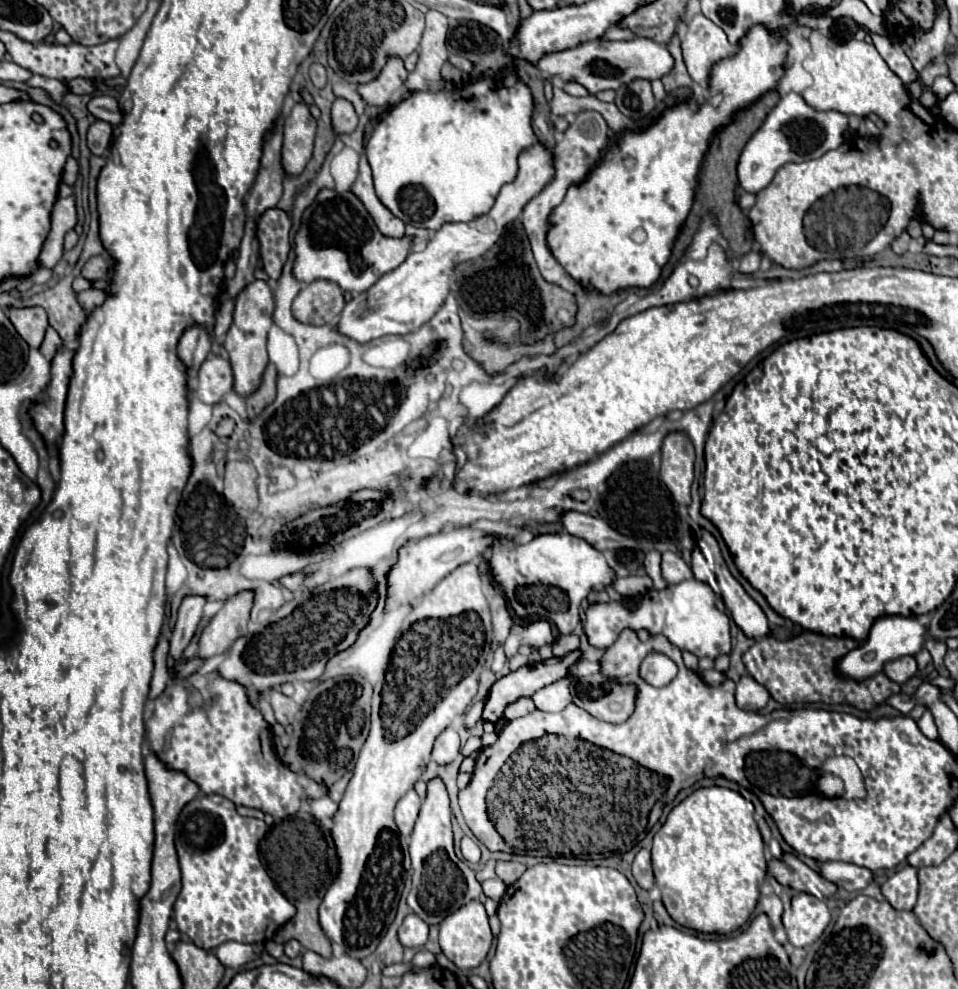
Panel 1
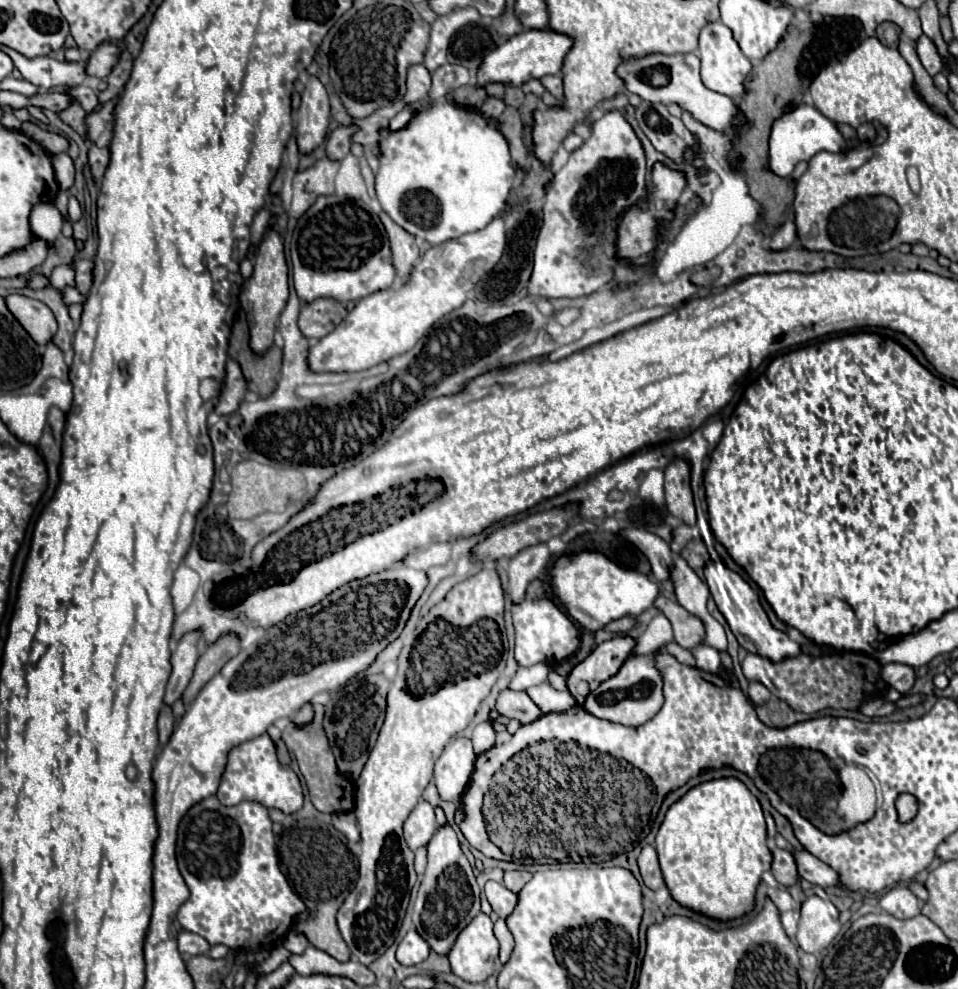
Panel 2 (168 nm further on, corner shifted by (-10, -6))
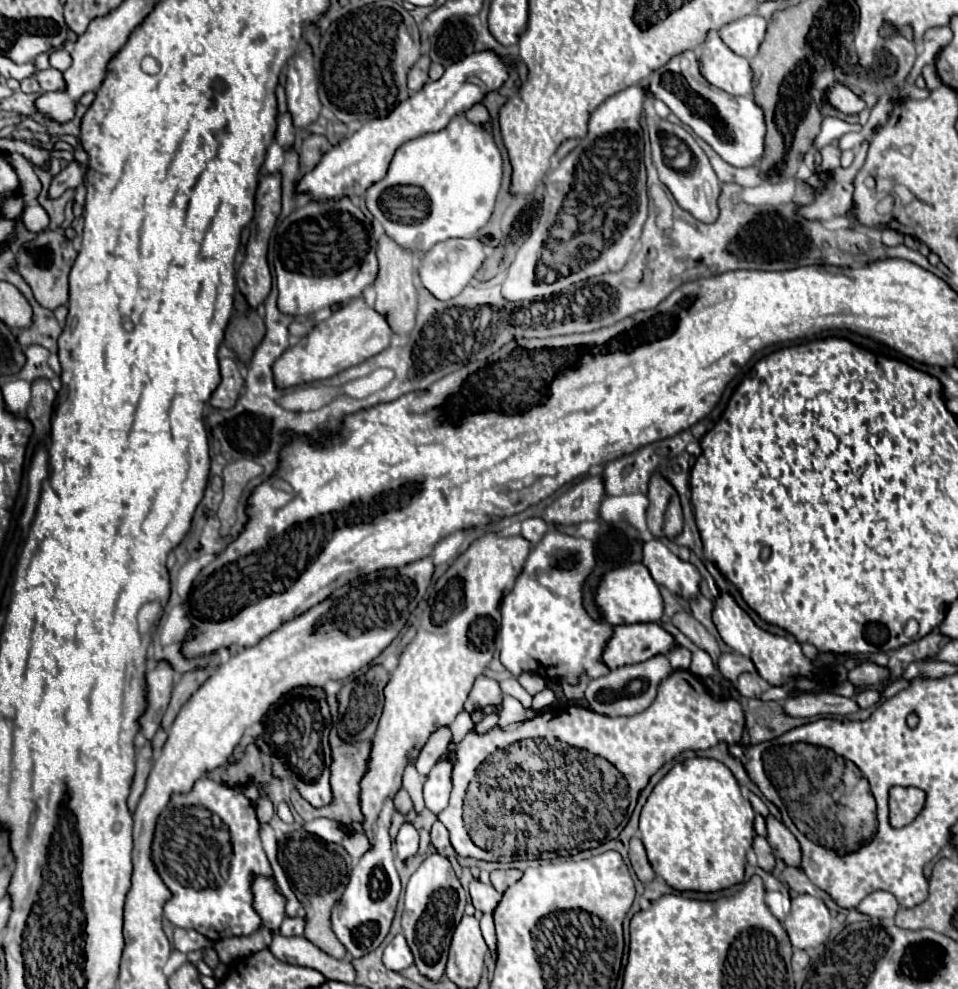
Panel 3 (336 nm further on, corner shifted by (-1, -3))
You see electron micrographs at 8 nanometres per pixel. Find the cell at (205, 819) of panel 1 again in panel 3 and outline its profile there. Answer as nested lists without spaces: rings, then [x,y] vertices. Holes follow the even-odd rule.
[[[202,777],[194,783],[190,793],[174,793],[166,809],[158,815],[152,839],[154,867],[172,893],[172,897],[164,903],[164,917],[176,927],[202,933],[210,941],[254,933],[260,927],[260,917],[252,909],[252,877],[272,875],[258,837],[258,829],[260,823],[256,819],[256,803],[246,799],[238,787],[228,787]]]

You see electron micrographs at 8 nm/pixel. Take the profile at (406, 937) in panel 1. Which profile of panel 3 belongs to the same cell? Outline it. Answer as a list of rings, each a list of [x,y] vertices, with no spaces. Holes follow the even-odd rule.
[[[398,933],[398,935],[394,937],[394,941],[384,949],[384,957],[382,957],[382,961],[384,961],[386,969],[390,969],[390,971],[398,971],[398,973],[414,963],[412,953],[410,953],[410,949],[408,949],[406,939],[404,939],[402,933]]]

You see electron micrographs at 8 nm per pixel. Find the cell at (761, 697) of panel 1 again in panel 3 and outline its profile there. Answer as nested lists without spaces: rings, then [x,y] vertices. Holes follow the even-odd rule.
[[[742,673],[738,677],[738,685],[736,685],[738,693],[744,697],[760,697],[764,691],[764,685],[760,683],[760,679],[752,673]]]

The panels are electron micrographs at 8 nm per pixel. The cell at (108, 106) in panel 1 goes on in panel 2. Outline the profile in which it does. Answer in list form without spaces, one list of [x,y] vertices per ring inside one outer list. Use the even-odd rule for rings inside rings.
[[[81,84],[81,86],[75,86],[75,88],[71,88],[69,90],[69,94],[91,114],[97,106],[99,106],[99,100],[97,100],[97,92],[93,90],[93,88],[89,88],[89,86],[85,86],[85,84]]]

